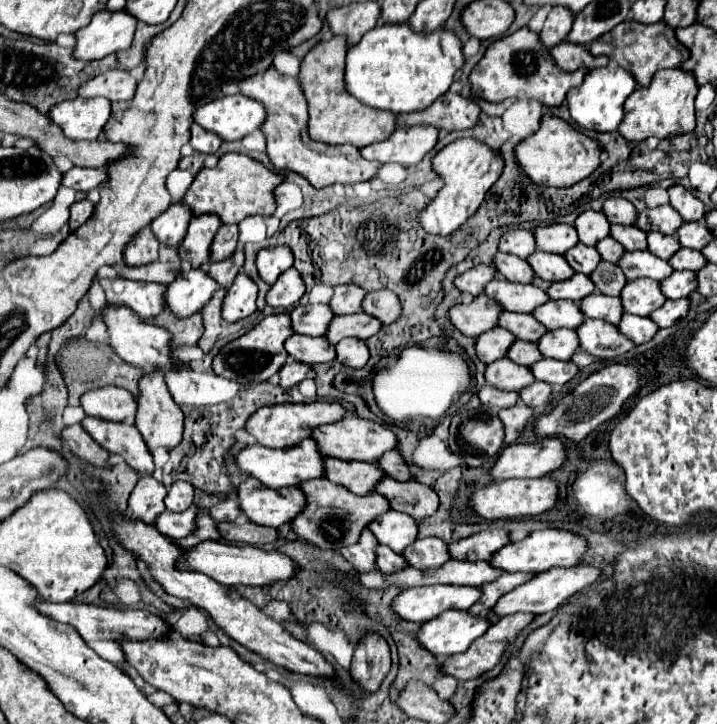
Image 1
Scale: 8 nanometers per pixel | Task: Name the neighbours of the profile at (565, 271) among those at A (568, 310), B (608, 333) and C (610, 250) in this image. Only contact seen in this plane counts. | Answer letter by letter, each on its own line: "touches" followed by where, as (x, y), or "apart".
A: apart
B: apart
C: apart

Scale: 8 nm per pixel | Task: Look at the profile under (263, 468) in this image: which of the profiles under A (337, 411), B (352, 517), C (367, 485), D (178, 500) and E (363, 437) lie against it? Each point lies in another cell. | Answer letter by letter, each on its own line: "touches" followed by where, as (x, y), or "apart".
A: touches (282, 447)
B: touches (310, 480)
C: touches (323, 466)
D: apart
E: touches (317, 446)

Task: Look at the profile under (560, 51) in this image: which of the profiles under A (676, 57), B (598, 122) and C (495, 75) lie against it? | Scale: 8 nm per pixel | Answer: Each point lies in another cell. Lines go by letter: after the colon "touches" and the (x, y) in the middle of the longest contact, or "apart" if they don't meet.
A: touches (599, 55)
B: touches (600, 67)
C: touches (564, 69)

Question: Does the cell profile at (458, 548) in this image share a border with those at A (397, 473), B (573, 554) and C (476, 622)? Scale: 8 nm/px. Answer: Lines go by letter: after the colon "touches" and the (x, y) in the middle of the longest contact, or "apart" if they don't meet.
A: apart
B: touches (499, 549)
C: apart

